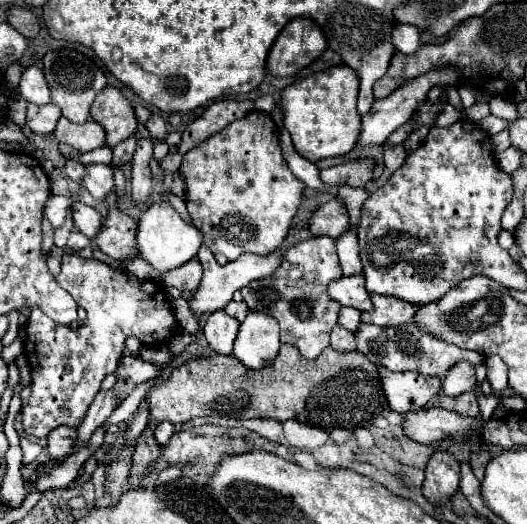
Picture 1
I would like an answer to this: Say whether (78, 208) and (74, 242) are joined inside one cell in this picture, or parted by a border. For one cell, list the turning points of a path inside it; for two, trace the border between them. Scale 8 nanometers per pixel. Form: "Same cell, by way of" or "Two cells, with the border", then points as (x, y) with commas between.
Two cells, with the border (75, 229), (81, 231), (81, 233), (84, 233), (87, 237), (92, 238)

